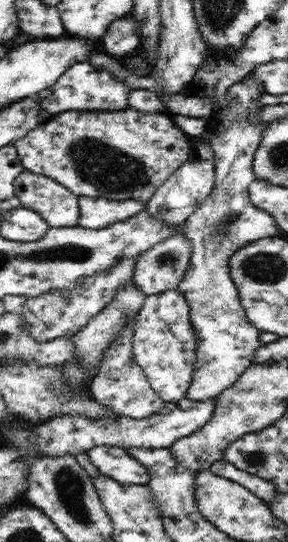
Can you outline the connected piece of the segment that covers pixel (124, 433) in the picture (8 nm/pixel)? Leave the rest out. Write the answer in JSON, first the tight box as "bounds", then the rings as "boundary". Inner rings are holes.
{"bounds":[38,395,218,454],"boundary":[[[218,395],[205,400],[193,400],[186,397],[179,400],[167,400],[156,413],[138,419],[123,416],[114,423],[103,421],[103,419],[95,423],[83,417],[60,417],[60,419],[38,425],[38,430],[40,430],[38,448],[42,453],[48,450],[50,454],[77,454],[103,443],[120,447],[126,444],[146,447],[170,446],[181,437],[196,433],[205,423],[208,423],[216,413],[217,400]]]}

